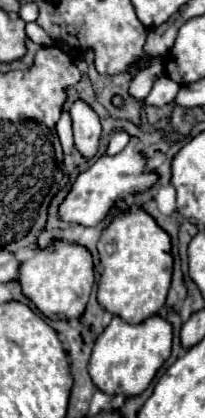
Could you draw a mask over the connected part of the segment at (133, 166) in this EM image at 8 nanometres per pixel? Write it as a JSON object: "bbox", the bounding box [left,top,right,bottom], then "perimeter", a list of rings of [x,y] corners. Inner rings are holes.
{"bbox":[59,138,159,226],"perimeter":[[[131,138],[129,144],[115,156],[101,156],[89,170],[79,174],[73,190],[67,194],[65,202],[59,208],[59,214],[69,224],[83,224],[83,226],[97,226],[109,210],[115,206],[115,202],[125,200],[129,194],[147,192],[153,188],[159,180],[159,174],[147,168],[147,158],[141,154],[139,138]]]}

